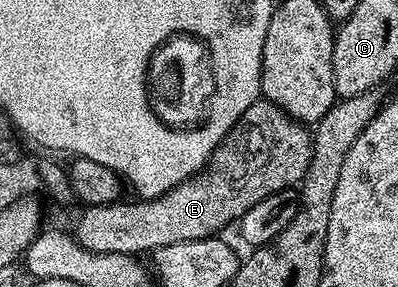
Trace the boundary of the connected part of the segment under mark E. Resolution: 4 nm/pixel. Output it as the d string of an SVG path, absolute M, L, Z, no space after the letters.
M257 100L227 132L200 173L182 181L163 197L131 199L128 205L112 203L80 208L73 236L89 251L140 255L173 243L222 234L226 225L234 226L261 199L269 199L269 195L282 189L295 189L305 171L309 171L312 155L312 130L272 101Z

